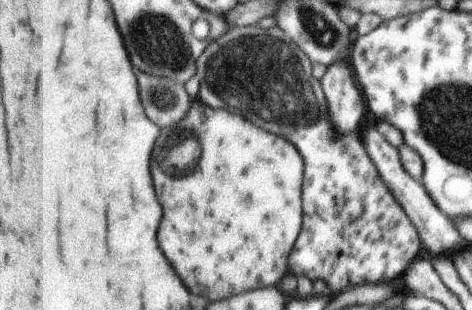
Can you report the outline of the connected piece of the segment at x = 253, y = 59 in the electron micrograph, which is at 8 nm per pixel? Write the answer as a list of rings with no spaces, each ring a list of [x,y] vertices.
[[[278,24],[236,27],[211,41],[197,61],[198,99],[209,106],[226,109],[294,142],[305,160],[306,225],[298,245],[292,249],[290,271],[294,275],[322,279],[334,293],[364,281],[386,284],[404,275],[425,248],[419,229],[382,179],[366,149],[359,130],[341,134],[333,122],[323,83],[313,72],[310,56]]]

